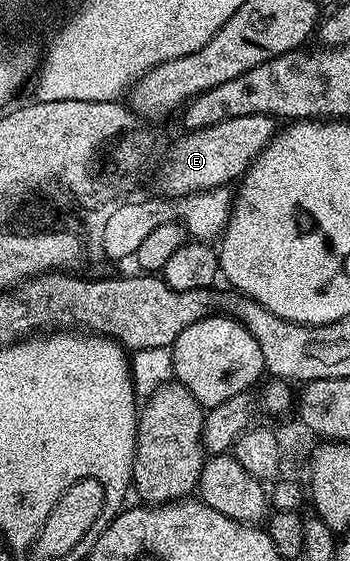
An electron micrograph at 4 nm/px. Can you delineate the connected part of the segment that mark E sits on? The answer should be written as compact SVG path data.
M241 114L241 118L225 118L225 122L217 122L208 128L196 128L188 131L171 148L171 157L167 160L168 197L187 196L195 192L211 191L214 188L231 186L247 173L247 167L257 159L261 150L269 146L277 131L277 120L265 114Z

